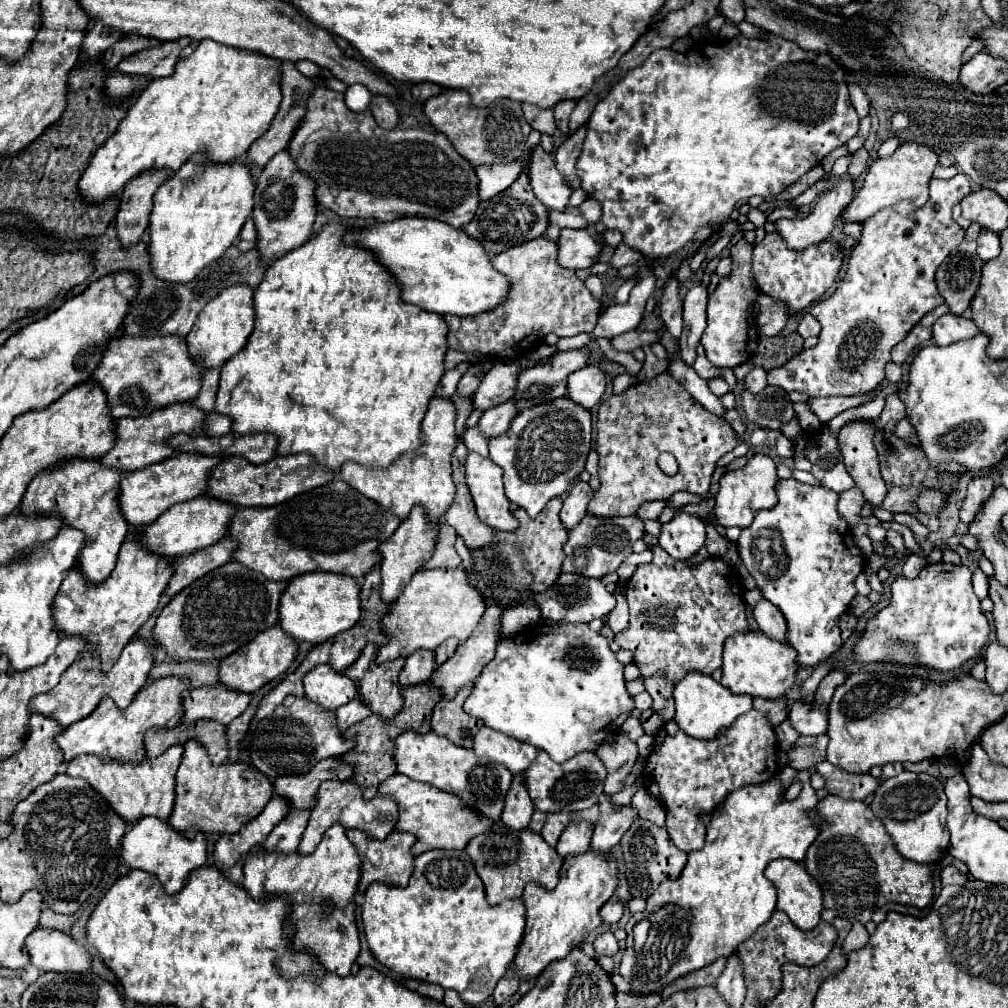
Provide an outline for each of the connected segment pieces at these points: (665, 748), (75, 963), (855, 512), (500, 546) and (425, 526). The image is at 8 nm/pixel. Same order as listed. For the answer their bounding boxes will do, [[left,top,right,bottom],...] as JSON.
[[643,709,777,853],[25,929,91,973],[837,485,880,527],[467,499,567,609],[379,507,437,603]]

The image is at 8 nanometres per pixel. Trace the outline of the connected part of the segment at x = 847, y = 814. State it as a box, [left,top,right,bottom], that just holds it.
[805,795,933,925]

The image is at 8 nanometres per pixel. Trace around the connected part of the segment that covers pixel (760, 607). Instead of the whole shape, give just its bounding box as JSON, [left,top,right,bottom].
[753,599,787,643]

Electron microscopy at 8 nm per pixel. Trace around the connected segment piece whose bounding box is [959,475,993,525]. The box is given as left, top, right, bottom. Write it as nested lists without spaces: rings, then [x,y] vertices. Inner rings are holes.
[[[981,475],[971,479],[969,489],[967,489],[967,497],[959,509],[959,519],[969,525],[975,519],[977,509],[981,509],[981,505],[991,497],[993,493],[993,479],[989,475]]]

